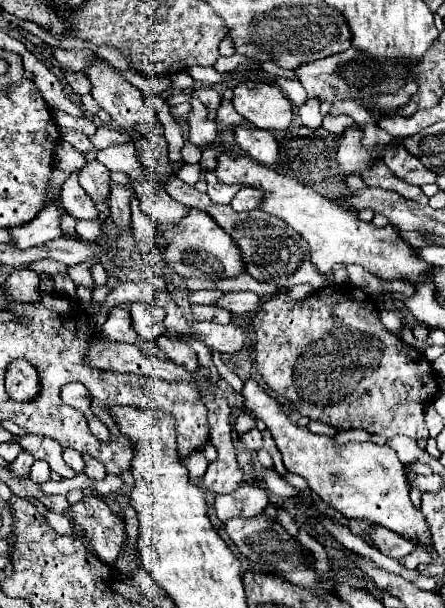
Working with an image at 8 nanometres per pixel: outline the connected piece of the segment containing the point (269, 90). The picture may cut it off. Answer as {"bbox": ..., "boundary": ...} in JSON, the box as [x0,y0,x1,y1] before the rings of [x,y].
{"bbox":[233,80,291,130],"boundary":[[[241,80],[235,86],[233,106],[253,126],[261,130],[287,130],[291,124],[291,102],[275,84],[263,80]]]}

